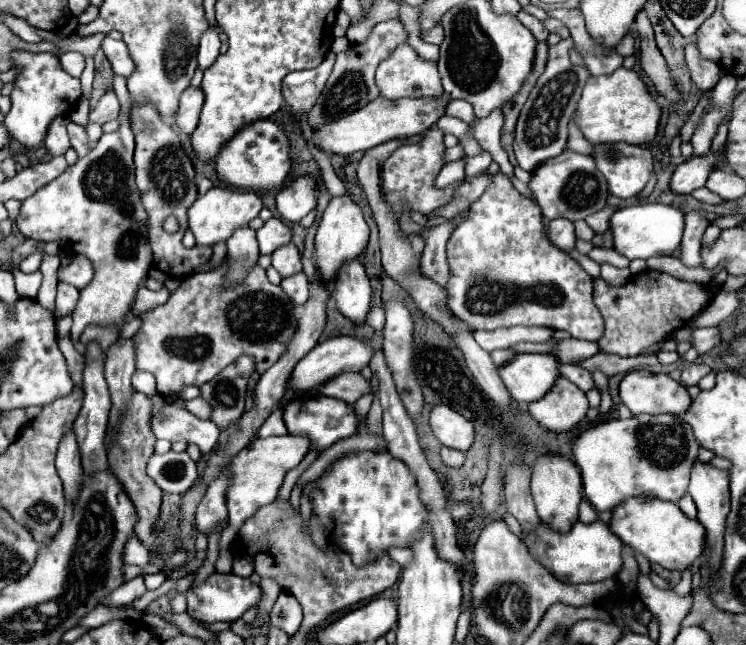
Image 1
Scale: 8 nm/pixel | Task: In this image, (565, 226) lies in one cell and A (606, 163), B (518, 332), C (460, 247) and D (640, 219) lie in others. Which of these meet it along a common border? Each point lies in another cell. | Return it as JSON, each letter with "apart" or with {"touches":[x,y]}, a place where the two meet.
{"A":"apart","B":"apart","C":{"touches":[555,245]},"D":"apart"}

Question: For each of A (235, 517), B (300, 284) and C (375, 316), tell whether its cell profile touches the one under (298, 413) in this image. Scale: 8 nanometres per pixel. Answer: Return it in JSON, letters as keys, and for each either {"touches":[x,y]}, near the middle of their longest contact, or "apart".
{"A":{"touches":[302,435]},"B":"apart","C":"apart"}

